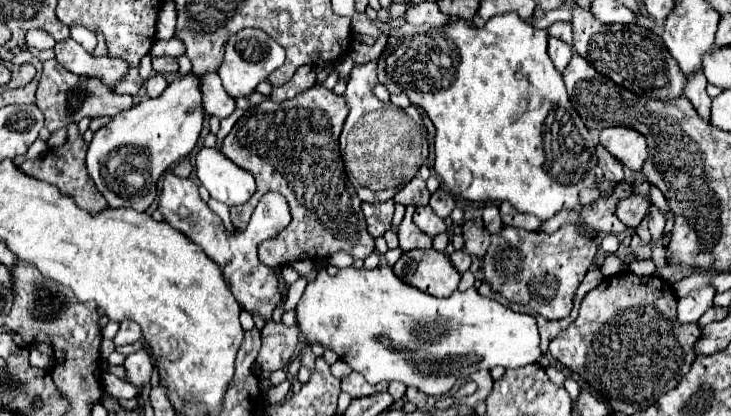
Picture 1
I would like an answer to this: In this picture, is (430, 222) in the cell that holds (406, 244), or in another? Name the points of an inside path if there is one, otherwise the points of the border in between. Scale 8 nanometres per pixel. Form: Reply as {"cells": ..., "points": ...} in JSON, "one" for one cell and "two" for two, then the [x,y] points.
{"cells":"two","points":[[416,207],[415,213],[413,214],[414,223],[425,234],[428,234],[432,237]]}

